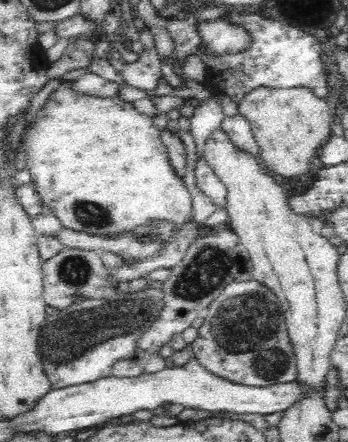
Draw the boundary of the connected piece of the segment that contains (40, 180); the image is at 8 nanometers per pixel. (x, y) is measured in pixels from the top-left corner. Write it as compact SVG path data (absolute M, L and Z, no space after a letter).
M62 81L52 91L49 99L44 101L44 105L36 111L34 121L25 125L24 133L21 134L22 143L24 143L24 165L26 165L26 171L30 173L30 183L46 210L53 213L62 222L62 226L73 231L90 233L91 235L118 235L118 233L126 233L126 231L136 229L138 224L146 223L150 218L172 220L182 226L186 221L191 221L191 193L189 189L186 189L182 179L175 176L168 161L166 148L160 141L160 132L159 128L154 125L152 117L139 113L132 102L124 101L118 97L106 98L80 92L73 87L71 81Z

